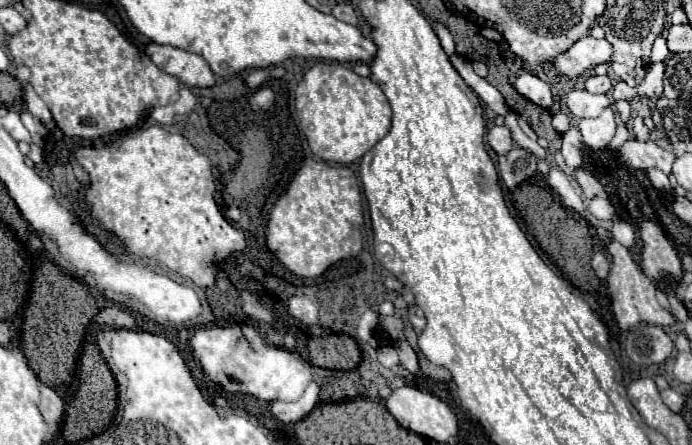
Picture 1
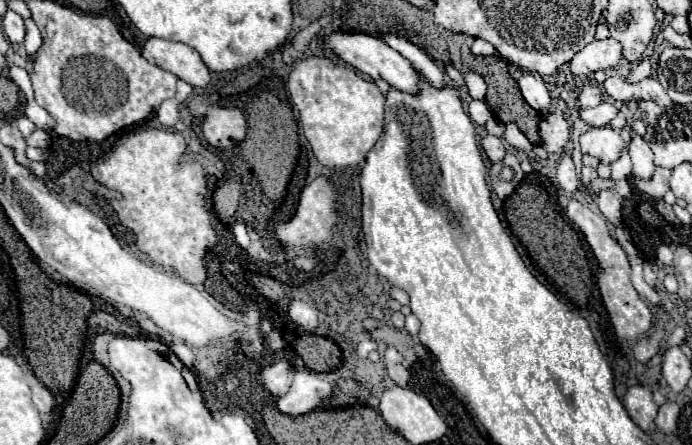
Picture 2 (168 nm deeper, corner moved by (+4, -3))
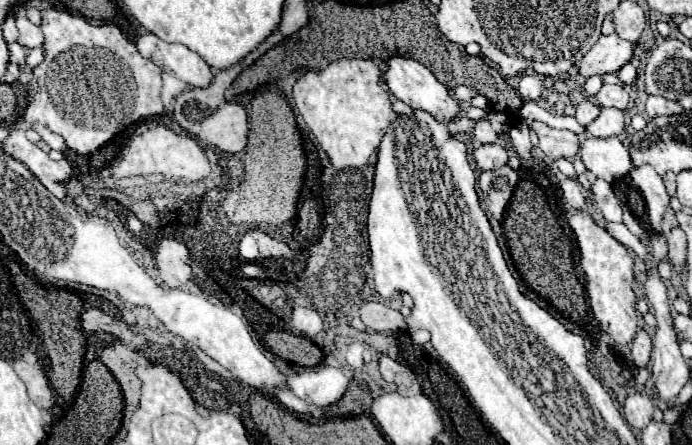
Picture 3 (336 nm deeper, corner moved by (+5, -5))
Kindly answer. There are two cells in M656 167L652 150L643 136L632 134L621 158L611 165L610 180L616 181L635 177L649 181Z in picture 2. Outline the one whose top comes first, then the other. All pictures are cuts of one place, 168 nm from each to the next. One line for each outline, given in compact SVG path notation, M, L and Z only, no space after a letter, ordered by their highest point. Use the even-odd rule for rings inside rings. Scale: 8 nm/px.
M632 134L631 140L628 142L627 151L631 159L631 175L632 178L640 178L641 180L651 180L654 169L654 156L649 145L643 139L643 136Z
M623 151L621 158L617 162L613 162L611 165L610 180L622 180L622 178L630 179L631 175L631 159L629 156L629 151Z

